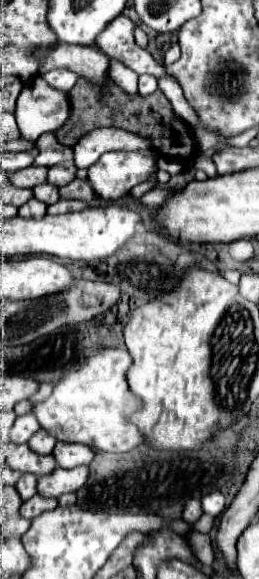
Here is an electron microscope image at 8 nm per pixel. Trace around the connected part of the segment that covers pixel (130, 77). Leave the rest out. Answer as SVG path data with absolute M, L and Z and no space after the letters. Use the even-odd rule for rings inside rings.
M109 58L109 74L113 78L113 82L125 90L127 94L137 94L137 74L133 70L129 70L127 66L123 66L121 62Z

